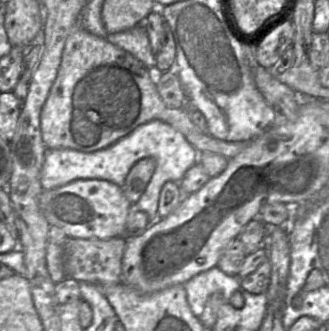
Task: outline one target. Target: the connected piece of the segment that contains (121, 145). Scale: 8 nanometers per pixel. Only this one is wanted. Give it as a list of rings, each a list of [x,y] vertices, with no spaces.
[[[152,120],[139,125],[116,143],[95,152],[85,153],[72,149],[48,149],[41,171],[41,185],[44,190],[50,190],[75,180],[103,179],[122,188],[131,168],[144,158],[154,159],[156,167],[144,193],[134,205],[134,208],[145,212],[152,223],[159,218],[157,213],[158,202],[163,185],[168,181],[178,183],[185,172],[198,162],[199,158],[198,151],[181,132],[160,120]]]

